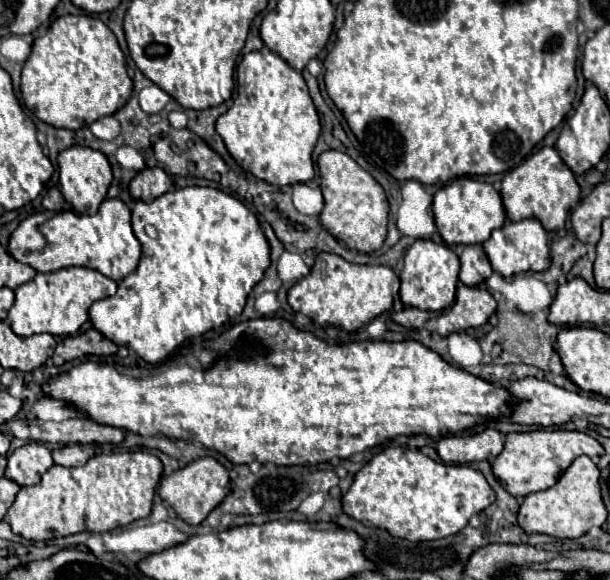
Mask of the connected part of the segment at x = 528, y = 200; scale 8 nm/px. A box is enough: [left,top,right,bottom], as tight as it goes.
[501,148,581,232]

